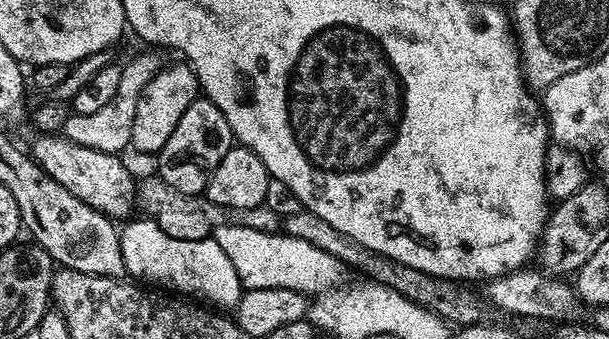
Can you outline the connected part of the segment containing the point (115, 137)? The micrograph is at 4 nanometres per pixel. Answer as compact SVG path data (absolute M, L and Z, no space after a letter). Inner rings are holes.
M147 51L151 53L139 53L128 65L121 68L121 83L117 86L117 95L101 107L101 111L93 111L93 115L71 115L63 124L62 136L74 139L79 145L90 149L99 149L102 153L118 154L118 149L127 149L131 143L131 128L133 127L133 115L137 111L137 103L142 98L143 88L149 84L160 70L164 68L162 52Z

